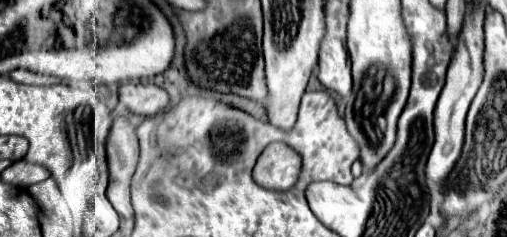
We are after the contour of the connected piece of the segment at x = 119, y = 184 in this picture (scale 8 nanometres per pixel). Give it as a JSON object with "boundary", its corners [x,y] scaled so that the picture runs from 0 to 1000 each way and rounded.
{"boundary":[[[241,494],[225,502],[217,578],[213,578],[213,705],[217,705],[217,772],[213,772],[213,840],[221,873],[245,924],[260,924],[264,890],[256,865],[256,755],[264,738],[272,688],[272,586],[256,519]]]}

